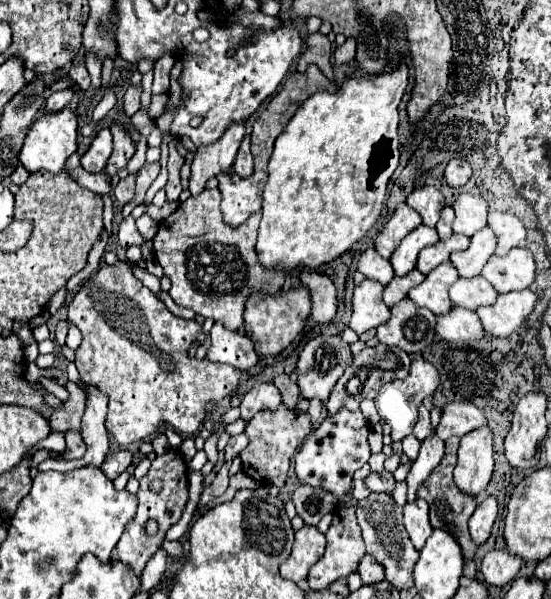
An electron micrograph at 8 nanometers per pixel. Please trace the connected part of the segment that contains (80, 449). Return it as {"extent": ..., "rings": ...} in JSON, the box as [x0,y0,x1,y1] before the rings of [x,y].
{"extent":[61,430,87,460],"rings":[[[69,430],[69,432],[66,432],[64,435],[75,435],[75,439],[68,440],[67,450],[61,454],[62,459],[74,460],[82,458],[86,452],[87,447],[84,444],[80,432]]]}

